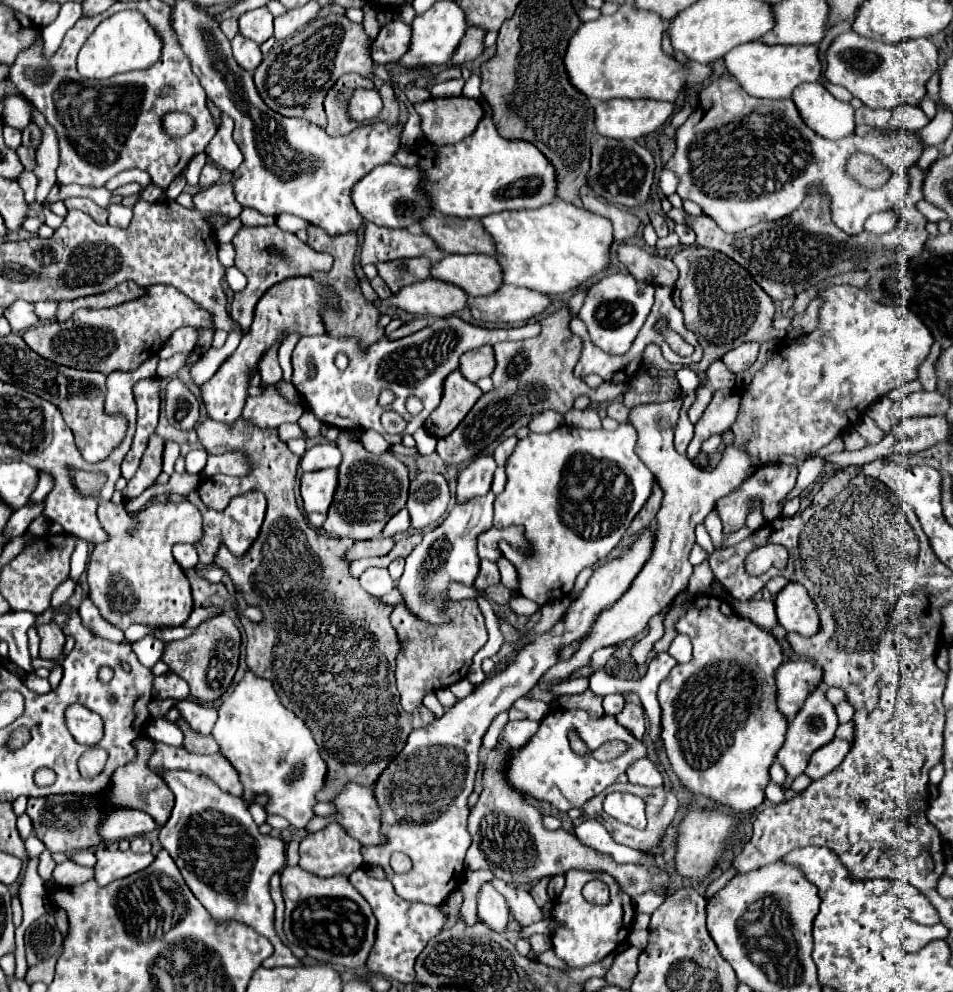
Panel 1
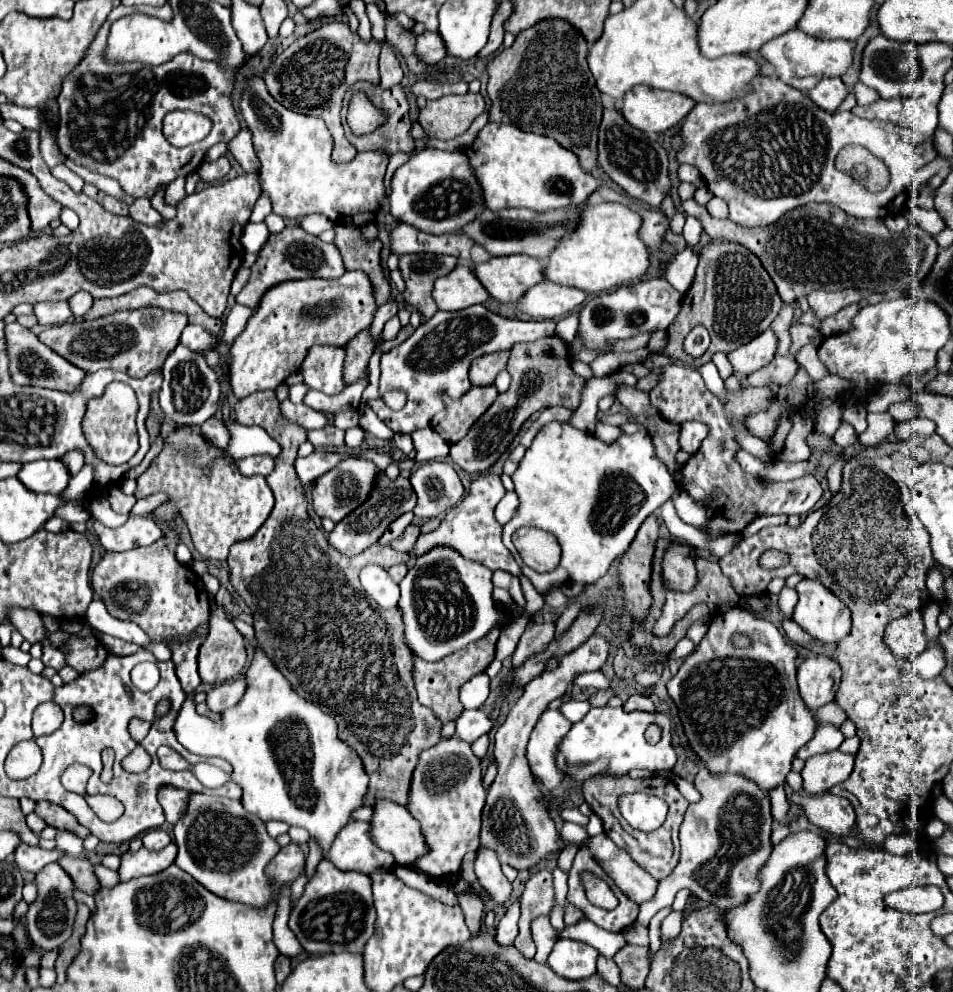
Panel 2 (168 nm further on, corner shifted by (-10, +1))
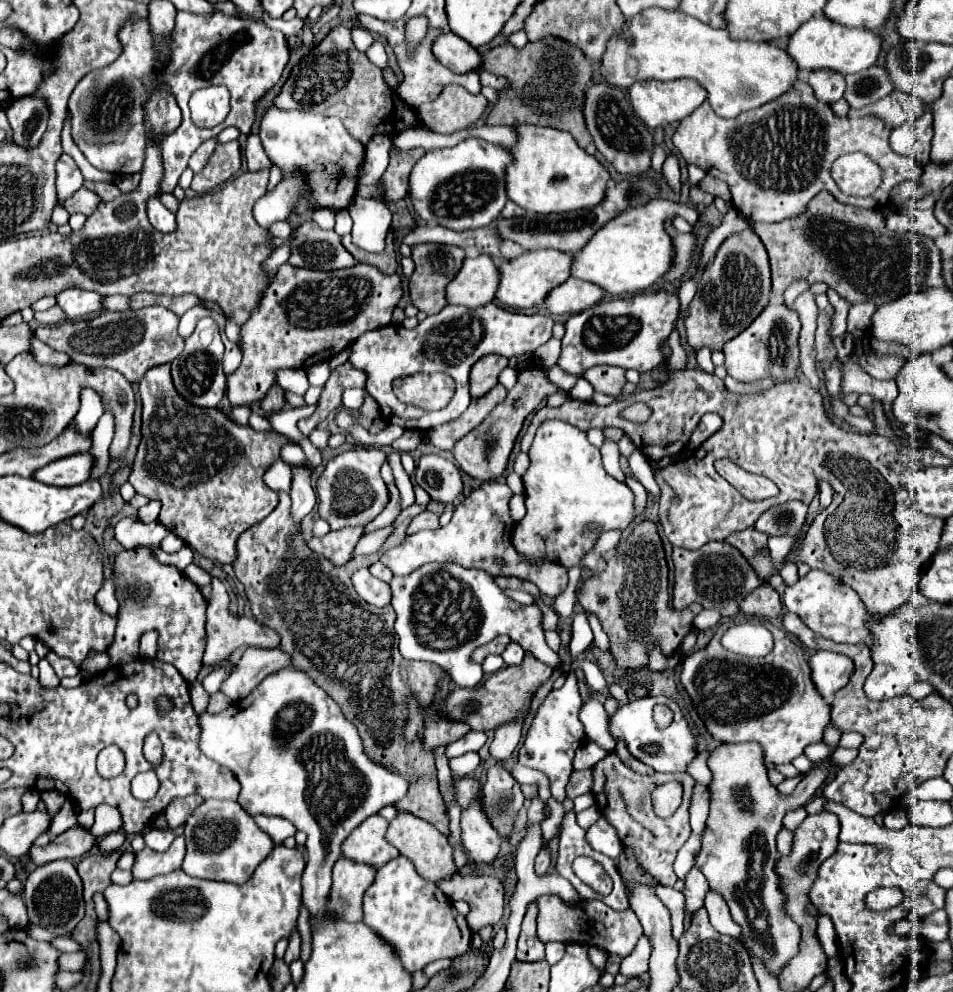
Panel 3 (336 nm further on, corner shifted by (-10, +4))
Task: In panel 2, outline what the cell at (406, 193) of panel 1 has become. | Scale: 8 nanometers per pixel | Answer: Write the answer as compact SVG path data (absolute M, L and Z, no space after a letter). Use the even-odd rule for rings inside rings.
M418 151L408 163L394 171L386 199L394 219L432 235L444 235L460 229L484 209L484 203L480 203L480 185L476 183L476 177L472 175L462 151Z

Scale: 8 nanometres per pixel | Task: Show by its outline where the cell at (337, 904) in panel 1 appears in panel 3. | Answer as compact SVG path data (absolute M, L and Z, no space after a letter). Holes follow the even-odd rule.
M340 858L334 864L332 882L332 908L340 912L346 920L362 920L362 894L372 884L376 868L370 864L360 864L350 858Z

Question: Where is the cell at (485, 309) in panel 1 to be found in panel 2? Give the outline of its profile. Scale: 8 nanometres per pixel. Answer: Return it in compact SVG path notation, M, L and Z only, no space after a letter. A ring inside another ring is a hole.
M548 279L532 285L516 303L516 309L532 319L556 319L576 311L586 299L586 293L574 287L562 287Z

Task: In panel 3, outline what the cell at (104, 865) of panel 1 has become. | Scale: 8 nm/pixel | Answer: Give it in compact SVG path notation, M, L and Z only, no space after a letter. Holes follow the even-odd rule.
M178 836L172 842L172 846L162 854L150 848L144 848L142 852L138 852L132 874L136 880L150 880L154 876L170 874L182 866L184 856L186 856L186 840L184 836Z

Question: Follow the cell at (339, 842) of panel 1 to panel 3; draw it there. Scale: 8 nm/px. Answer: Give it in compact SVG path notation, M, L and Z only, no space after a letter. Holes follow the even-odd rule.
M378 814L370 816L344 842L344 856L382 868L384 862L398 856L398 850L386 840L386 830L388 820L384 820Z

